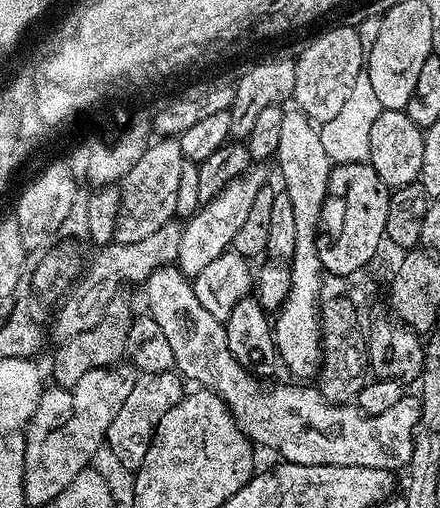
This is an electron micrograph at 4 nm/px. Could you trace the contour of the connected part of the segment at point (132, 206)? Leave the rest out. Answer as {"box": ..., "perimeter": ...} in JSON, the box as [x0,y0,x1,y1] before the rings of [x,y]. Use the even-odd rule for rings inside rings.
{"box":[114,139,185,243],"perimeter":[[[177,139],[154,140],[147,151],[143,151],[139,163],[127,171],[124,181],[119,185],[121,202],[115,223],[114,242],[139,243],[139,239],[147,239],[147,235],[152,235],[159,231],[159,227],[174,220],[175,199],[179,196],[179,178],[185,160],[181,142]]]}

